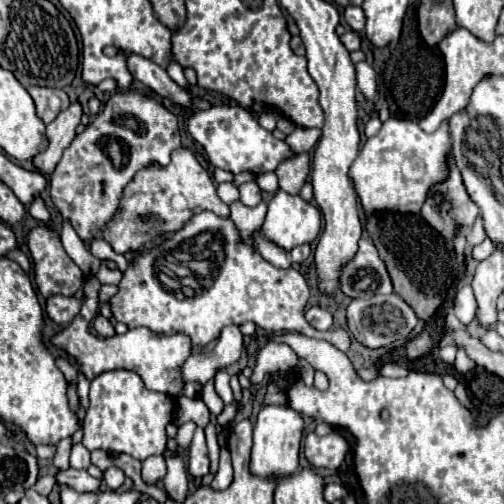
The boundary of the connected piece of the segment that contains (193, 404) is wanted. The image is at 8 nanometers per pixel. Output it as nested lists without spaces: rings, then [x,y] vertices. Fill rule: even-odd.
[[[178,398],[178,410],[176,410],[176,424],[184,424],[188,420],[194,420],[200,428],[206,428],[210,424],[210,412],[202,398]]]

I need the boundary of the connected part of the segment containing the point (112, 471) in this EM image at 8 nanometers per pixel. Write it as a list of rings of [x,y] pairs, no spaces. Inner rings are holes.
[[[110,466],[104,470],[104,482],[110,490],[118,490],[124,482],[124,472],[118,466]]]

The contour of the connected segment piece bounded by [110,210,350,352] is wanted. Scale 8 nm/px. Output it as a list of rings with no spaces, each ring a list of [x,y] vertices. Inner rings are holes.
[[[202,210],[190,218],[190,222],[180,228],[170,240],[158,248],[140,254],[124,272],[122,282],[118,284],[118,294],[110,298],[110,310],[118,322],[124,322],[128,328],[146,326],[158,334],[176,334],[184,332],[192,338],[194,346],[206,346],[216,340],[224,326],[242,326],[244,322],[254,322],[264,332],[296,332],[310,338],[320,338],[332,342],[338,350],[346,352],[350,338],[344,330],[318,332],[304,318],[306,298],[310,296],[308,284],[300,272],[294,268],[280,270],[268,264],[252,244],[244,244],[238,236],[238,228],[230,218],[222,218],[210,210]]]

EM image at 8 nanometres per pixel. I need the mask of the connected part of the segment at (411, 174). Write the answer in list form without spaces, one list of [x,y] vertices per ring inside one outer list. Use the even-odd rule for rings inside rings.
[[[390,118],[380,132],[366,140],[358,158],[350,168],[356,194],[366,216],[378,210],[390,212],[420,212],[426,196],[434,184],[448,176],[448,158],[452,154],[452,140],[448,134],[448,120],[432,134],[426,134],[416,122]]]

